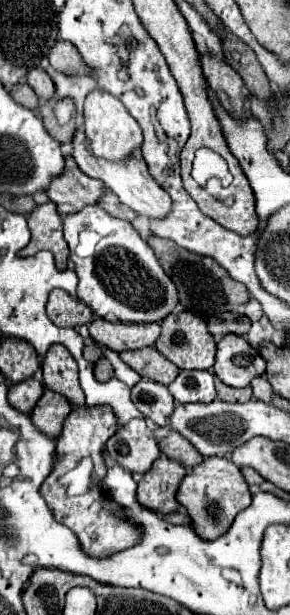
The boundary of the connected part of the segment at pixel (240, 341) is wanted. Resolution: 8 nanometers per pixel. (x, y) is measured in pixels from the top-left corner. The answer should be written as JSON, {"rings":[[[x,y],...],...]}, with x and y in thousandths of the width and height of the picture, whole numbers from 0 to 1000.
{"rings":[[[772,545],[752,558],[738,607],[793,629],[848,629],[862,620],[917,603],[910,584],[869,571],[855,554],[828,545]]]}

